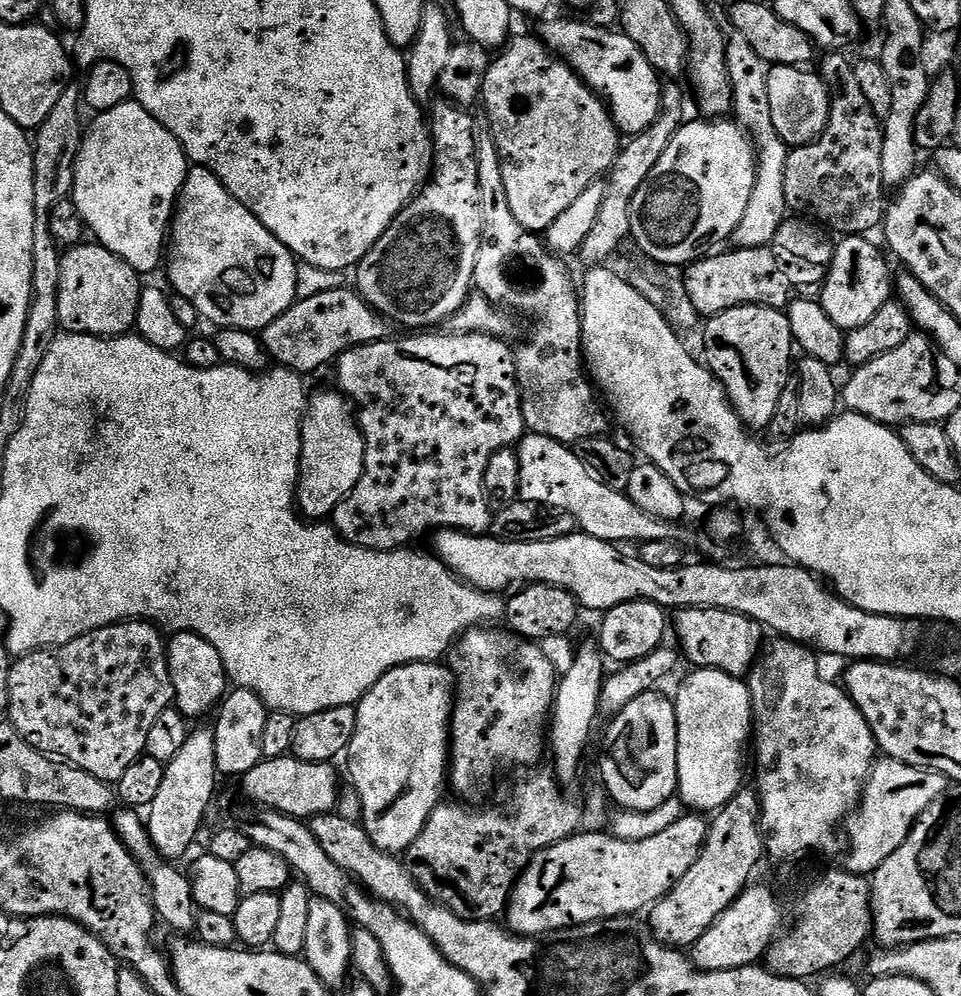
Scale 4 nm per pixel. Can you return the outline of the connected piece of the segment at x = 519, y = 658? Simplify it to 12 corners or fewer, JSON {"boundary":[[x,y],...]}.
{"boundary":[[468,629],[454,677],[450,788],[480,806],[536,764],[558,673],[539,643]]}

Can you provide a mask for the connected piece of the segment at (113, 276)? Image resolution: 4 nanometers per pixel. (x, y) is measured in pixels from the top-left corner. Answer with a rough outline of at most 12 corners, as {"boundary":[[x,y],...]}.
{"boundary":[[99,242],[61,255],[65,333],[136,326],[141,277]]}

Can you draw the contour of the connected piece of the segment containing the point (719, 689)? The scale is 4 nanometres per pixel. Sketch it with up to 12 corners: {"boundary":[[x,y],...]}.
{"boundary":[[695,669],[677,696],[679,799],[740,791],[747,683]]}

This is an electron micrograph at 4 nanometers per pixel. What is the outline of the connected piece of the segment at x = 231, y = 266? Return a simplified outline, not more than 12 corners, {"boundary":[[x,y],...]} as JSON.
{"boundary":[[189,167],[171,291],[217,329],[263,330],[298,299],[292,251]]}

